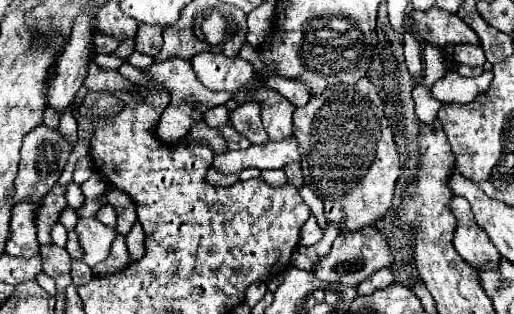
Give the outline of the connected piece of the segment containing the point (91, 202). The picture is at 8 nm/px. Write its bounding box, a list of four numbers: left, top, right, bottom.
[76,197,102,217]

